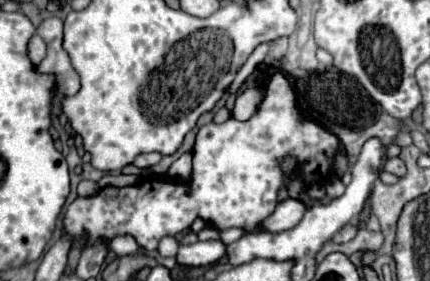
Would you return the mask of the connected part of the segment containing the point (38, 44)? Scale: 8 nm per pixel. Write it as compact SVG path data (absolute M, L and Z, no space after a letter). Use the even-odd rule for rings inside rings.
M37 34L29 40L29 58L33 60L35 66L45 58L45 42Z

